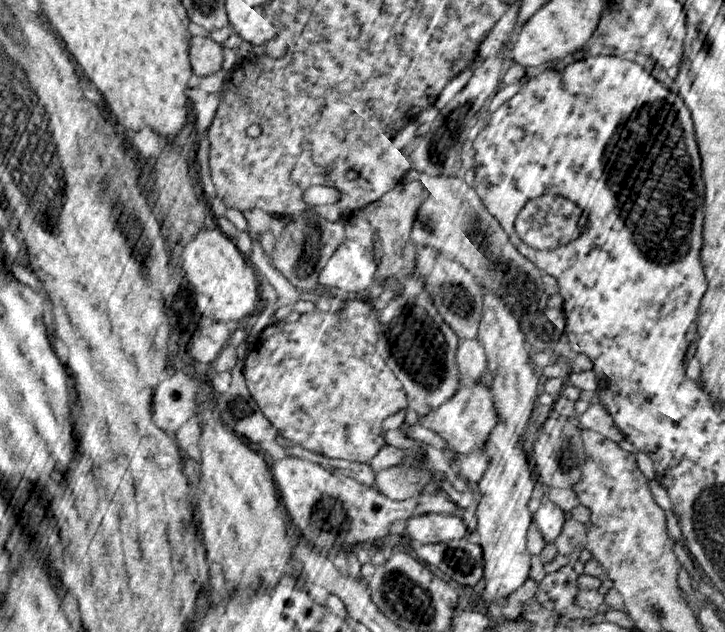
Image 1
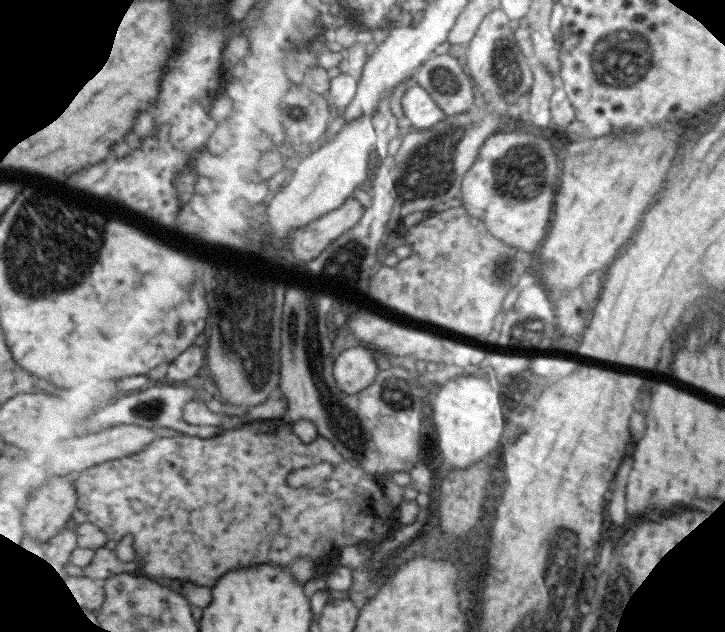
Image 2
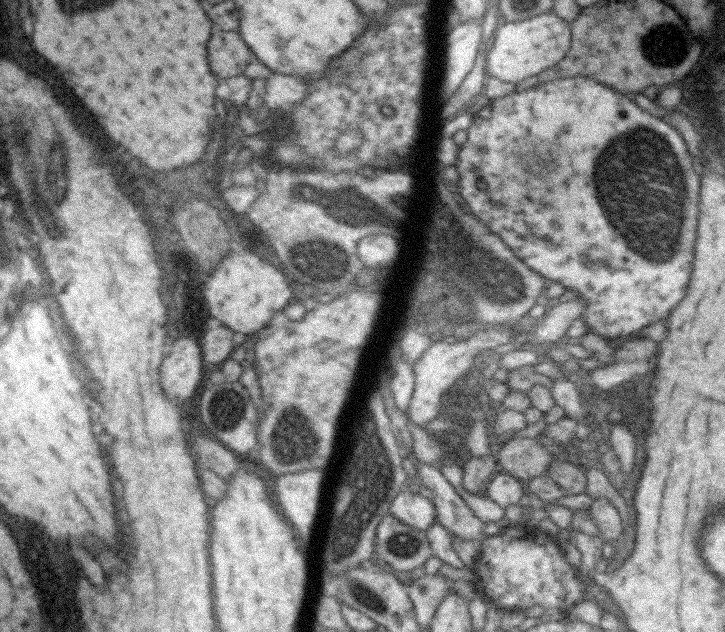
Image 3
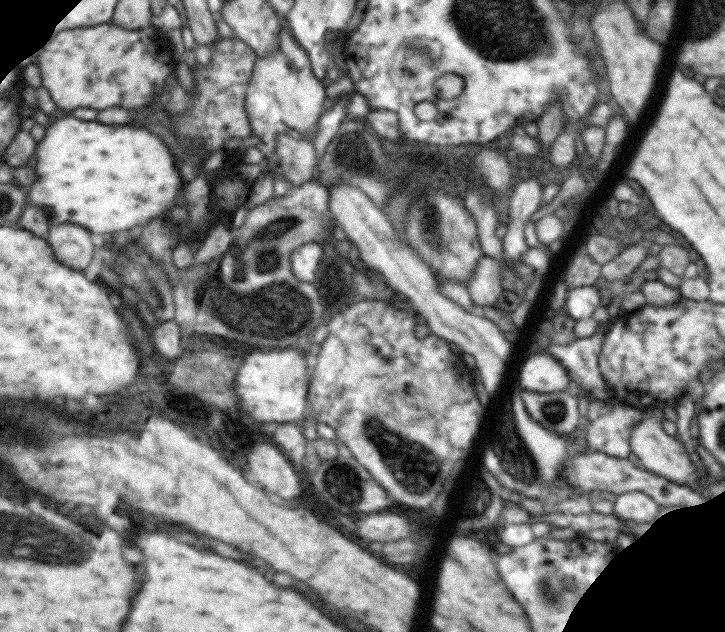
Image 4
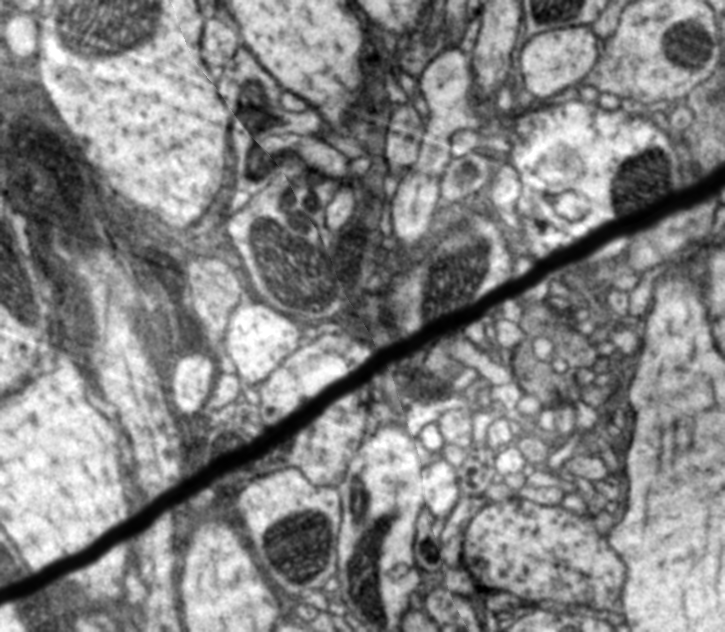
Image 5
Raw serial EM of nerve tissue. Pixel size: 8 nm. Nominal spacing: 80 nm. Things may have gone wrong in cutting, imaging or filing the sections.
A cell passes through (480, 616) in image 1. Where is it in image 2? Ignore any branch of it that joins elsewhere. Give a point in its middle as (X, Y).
(478, 8)

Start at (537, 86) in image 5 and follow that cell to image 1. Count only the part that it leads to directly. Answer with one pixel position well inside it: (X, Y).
(561, 26)

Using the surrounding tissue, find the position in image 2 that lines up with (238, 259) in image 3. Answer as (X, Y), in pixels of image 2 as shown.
(454, 442)

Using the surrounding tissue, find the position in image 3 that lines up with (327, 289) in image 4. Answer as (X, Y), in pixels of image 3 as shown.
(378, 273)

